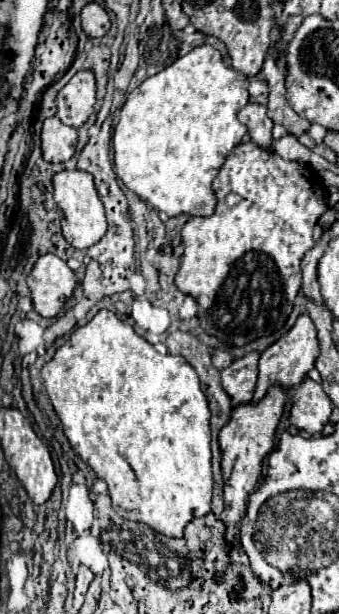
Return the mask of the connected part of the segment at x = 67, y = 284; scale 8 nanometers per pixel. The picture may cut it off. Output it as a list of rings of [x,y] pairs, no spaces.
[[[51,253],[39,257],[27,277],[35,311],[41,317],[57,317],[65,301],[73,295],[75,283],[75,275],[63,259]]]

